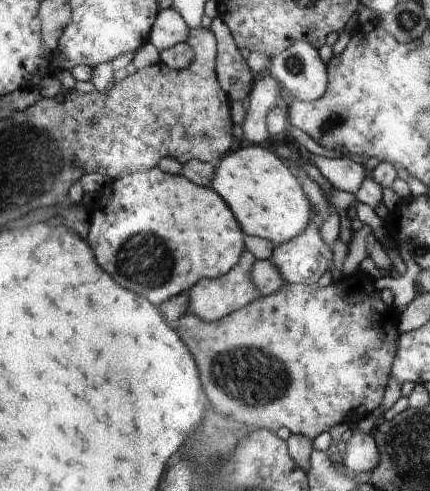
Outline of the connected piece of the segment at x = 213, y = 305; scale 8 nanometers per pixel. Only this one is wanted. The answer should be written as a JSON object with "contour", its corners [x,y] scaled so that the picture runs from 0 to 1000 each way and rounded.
{"contour":[[[581,511],[567,513],[567,532],[549,540],[549,548],[530,554],[530,564],[505,564],[498,568],[472,566],[440,593],[440,629],[447,640],[456,640],[481,658],[507,656],[535,642],[540,635],[584,619],[605,601],[593,574],[584,568],[584,552],[591,546],[593,517]]]}

